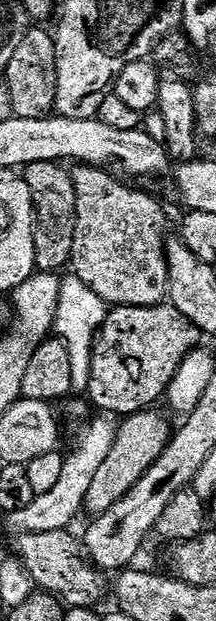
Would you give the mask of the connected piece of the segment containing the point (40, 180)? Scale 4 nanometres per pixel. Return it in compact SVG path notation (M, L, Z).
M49 160L48 162L32 162L26 165L24 175L28 182L28 190L32 190L34 203L34 266L38 272L61 273L61 268L74 259L74 243L76 242L76 186L74 173L69 167Z

